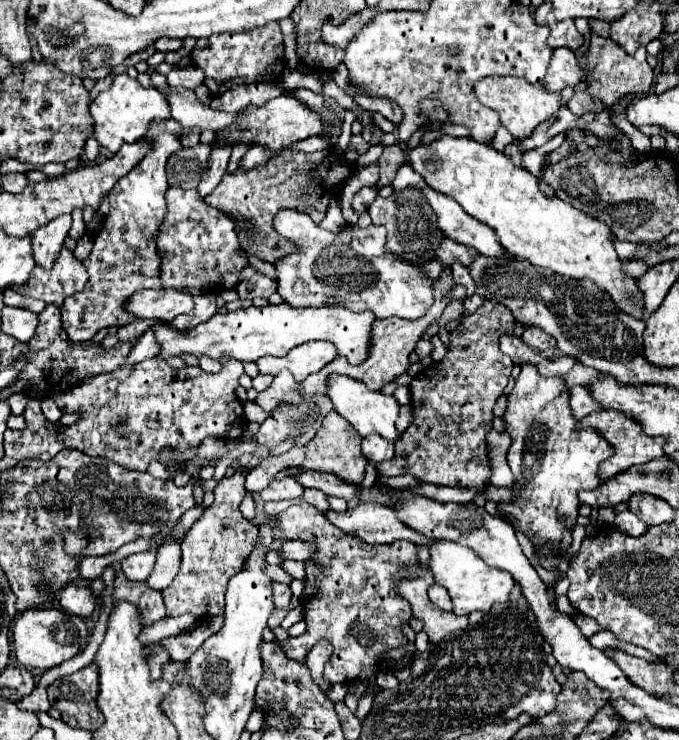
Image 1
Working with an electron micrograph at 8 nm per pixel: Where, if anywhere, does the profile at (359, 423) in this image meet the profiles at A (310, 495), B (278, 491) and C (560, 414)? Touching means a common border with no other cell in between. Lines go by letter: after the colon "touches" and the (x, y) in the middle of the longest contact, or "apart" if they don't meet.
A: apart
B: apart
C: apart

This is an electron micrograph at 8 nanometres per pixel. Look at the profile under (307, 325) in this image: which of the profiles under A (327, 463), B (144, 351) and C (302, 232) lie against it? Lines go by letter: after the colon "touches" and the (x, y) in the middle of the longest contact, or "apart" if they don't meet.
A: apart
B: touches (156, 341)
C: touches (332, 304)

